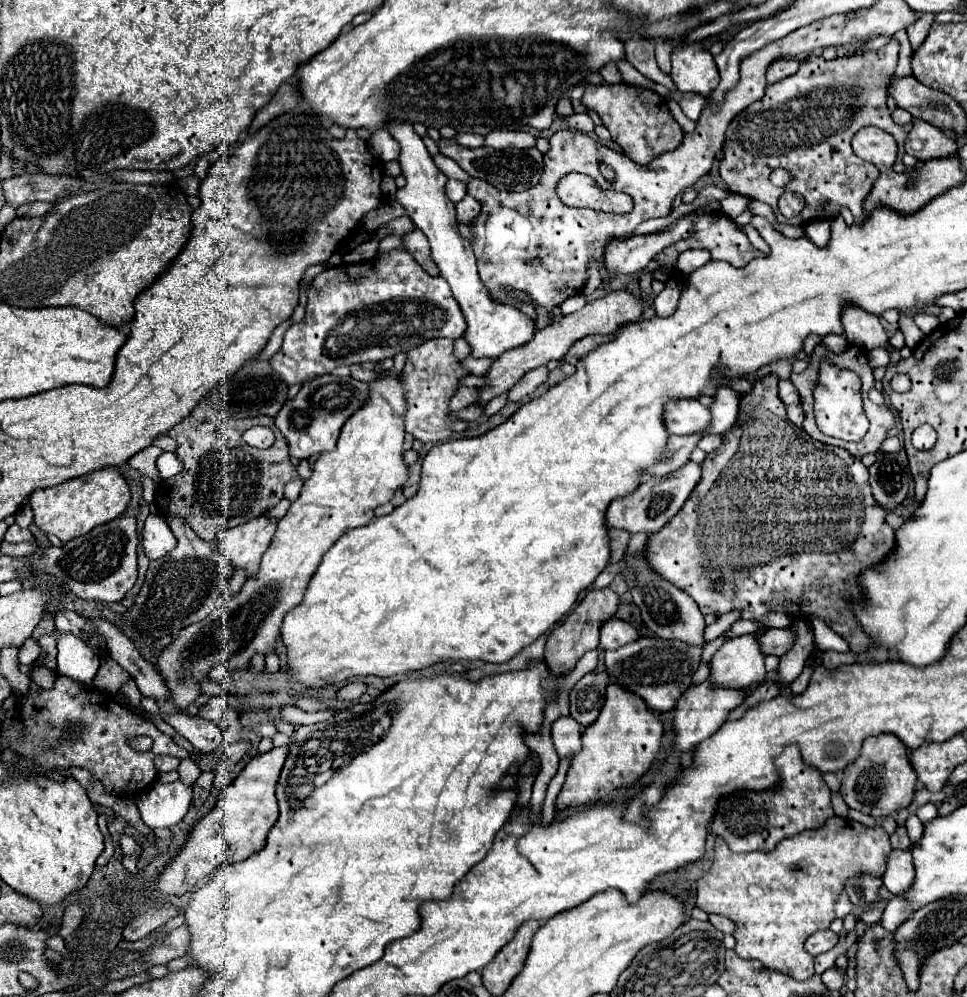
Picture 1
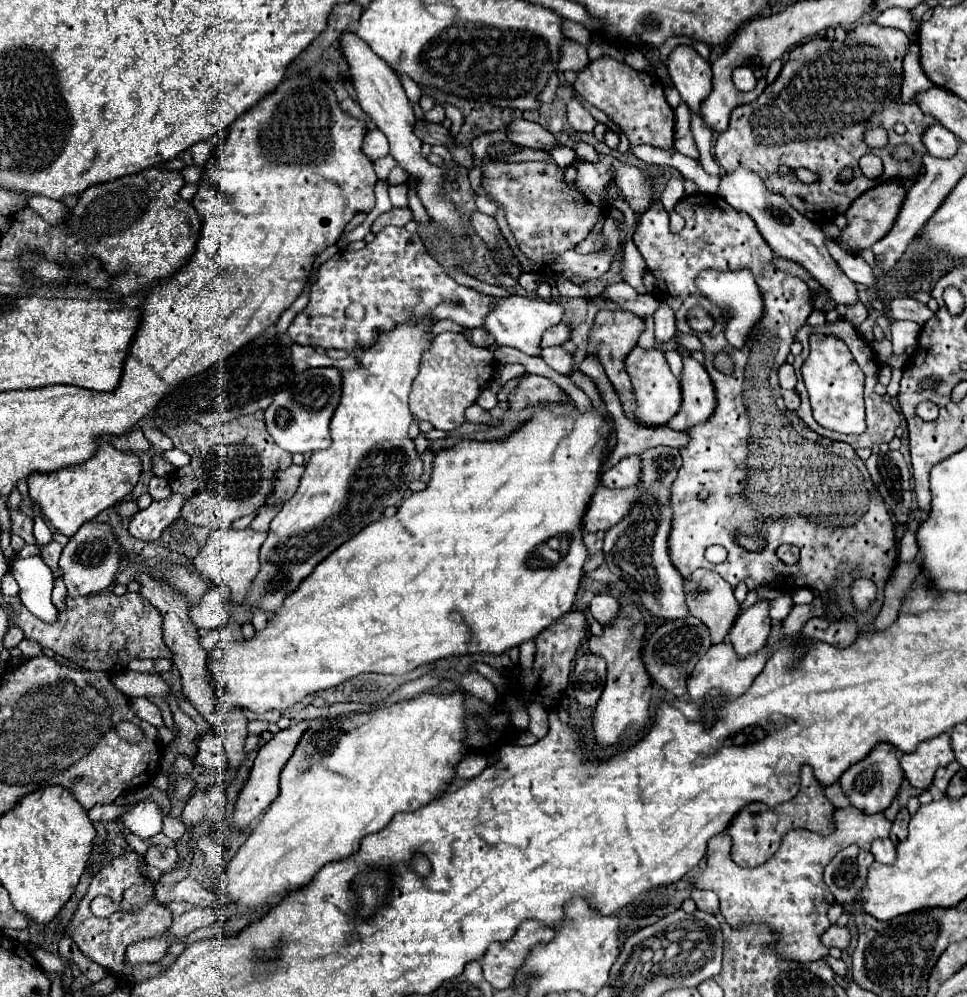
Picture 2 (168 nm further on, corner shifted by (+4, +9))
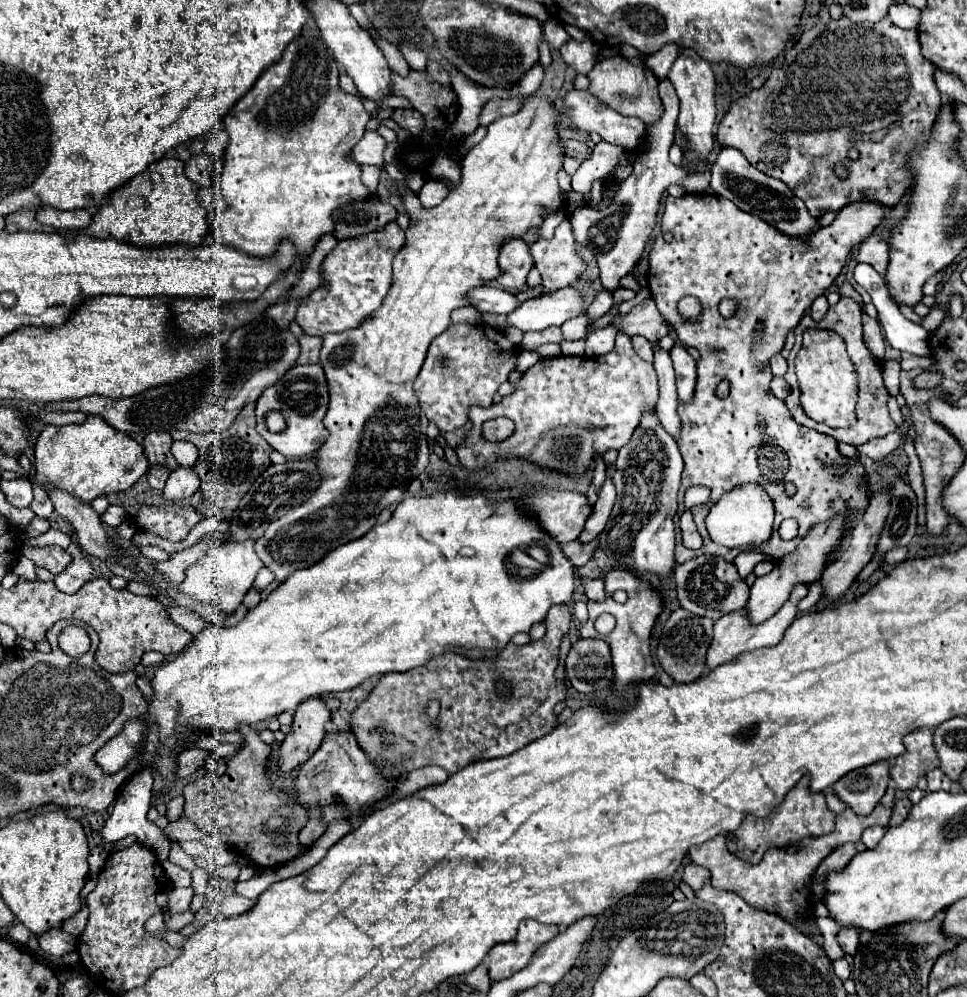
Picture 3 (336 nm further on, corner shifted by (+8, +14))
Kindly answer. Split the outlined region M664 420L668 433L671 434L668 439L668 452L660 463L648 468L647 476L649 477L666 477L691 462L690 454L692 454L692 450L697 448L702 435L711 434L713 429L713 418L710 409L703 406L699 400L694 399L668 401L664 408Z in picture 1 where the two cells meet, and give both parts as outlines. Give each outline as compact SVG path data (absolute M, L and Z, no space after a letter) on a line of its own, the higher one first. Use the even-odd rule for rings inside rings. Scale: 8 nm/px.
M694 399L668 401L664 420L671 435L709 435L713 429L710 409Z
M700 434L671 435L666 456L654 467L648 468L647 476L666 477L691 462L690 454L697 448L700 439L702 439Z

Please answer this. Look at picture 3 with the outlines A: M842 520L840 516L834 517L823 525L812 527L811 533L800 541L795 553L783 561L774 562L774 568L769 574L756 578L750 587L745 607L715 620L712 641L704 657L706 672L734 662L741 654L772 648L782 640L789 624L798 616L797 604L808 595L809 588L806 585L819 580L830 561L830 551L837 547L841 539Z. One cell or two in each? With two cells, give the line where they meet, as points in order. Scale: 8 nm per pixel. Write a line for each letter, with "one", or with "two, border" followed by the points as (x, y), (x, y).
A: two, border (805, 585), (797, 582), (779, 608), (760, 623), (753, 624), (747, 619), (745, 607)

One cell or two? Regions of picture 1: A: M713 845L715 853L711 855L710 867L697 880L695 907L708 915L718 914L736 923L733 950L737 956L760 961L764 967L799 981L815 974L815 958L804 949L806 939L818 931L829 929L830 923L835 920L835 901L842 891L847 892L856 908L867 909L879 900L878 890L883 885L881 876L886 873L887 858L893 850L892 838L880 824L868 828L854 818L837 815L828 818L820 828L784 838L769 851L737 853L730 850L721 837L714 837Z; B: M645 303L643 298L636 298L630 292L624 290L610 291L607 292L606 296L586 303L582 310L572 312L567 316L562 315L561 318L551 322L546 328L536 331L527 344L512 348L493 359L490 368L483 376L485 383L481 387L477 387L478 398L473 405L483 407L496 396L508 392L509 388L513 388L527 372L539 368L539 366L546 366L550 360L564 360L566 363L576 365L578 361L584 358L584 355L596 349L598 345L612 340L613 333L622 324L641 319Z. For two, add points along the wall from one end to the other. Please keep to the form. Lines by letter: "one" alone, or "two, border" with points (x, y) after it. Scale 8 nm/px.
A: two, border (880, 877), (868, 874), (853, 876), (845, 882), (843, 890)
B: two, border (612, 335), (590, 334), (581, 337), (565, 352), (563, 359)

